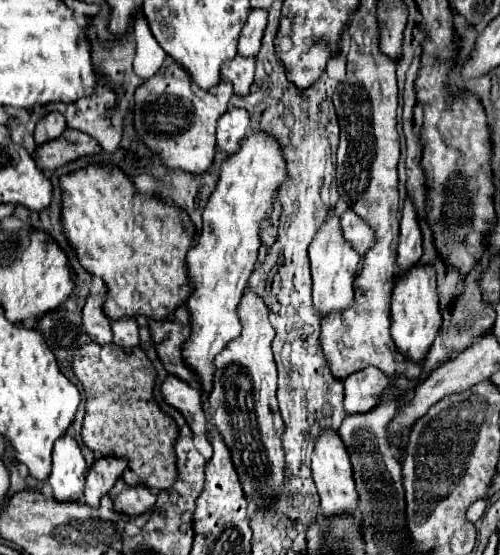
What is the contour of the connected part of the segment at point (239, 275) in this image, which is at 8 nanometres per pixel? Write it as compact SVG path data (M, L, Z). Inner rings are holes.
M254 132L244 138L240 150L220 168L216 190L204 208L202 232L186 256L192 294L186 300L186 308L190 312L190 338L182 346L182 356L188 368L192 368L198 376L204 394L212 388L214 356L242 332L236 308L252 268L256 268L260 248L258 226L262 218L270 216L272 200L276 198L276 190L282 186L284 178L286 162L280 144L264 132Z

